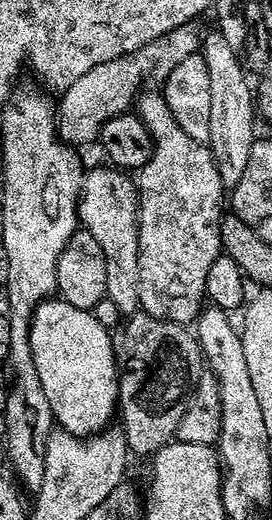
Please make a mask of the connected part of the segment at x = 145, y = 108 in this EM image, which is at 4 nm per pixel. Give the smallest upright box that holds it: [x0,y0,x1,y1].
[136,88,224,326]

